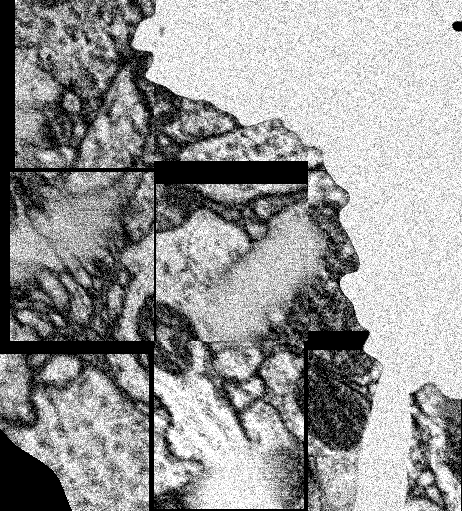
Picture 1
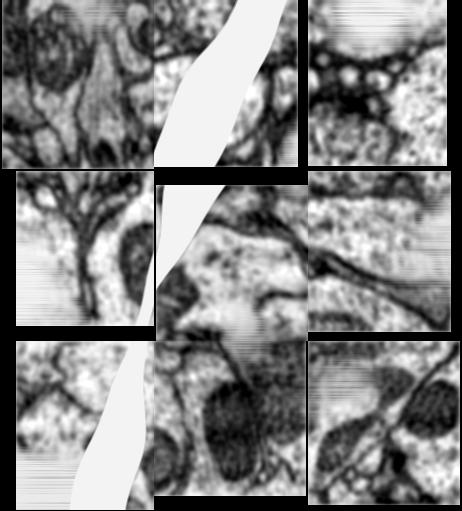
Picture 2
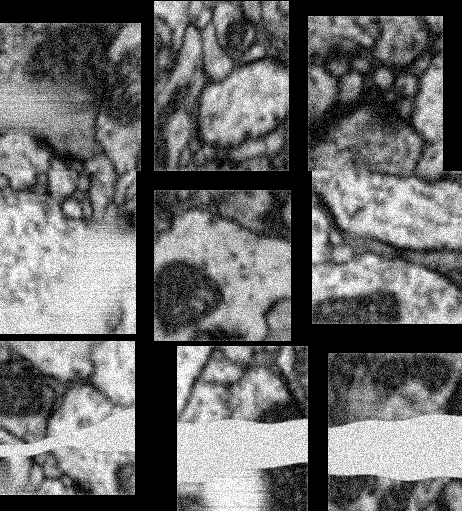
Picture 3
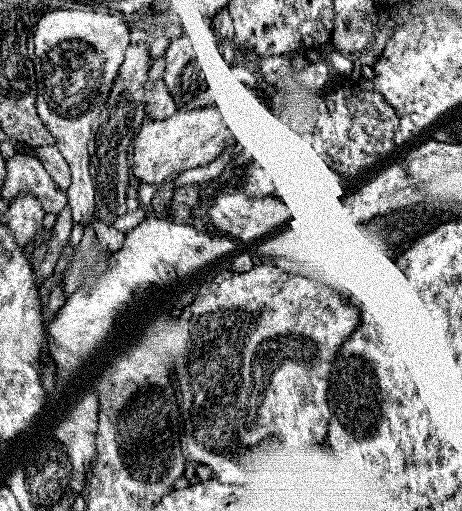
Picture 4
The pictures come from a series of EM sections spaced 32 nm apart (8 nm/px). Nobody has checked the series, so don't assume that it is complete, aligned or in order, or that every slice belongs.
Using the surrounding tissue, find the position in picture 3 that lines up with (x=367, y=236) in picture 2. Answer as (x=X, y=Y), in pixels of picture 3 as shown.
(x=409, y=213)

